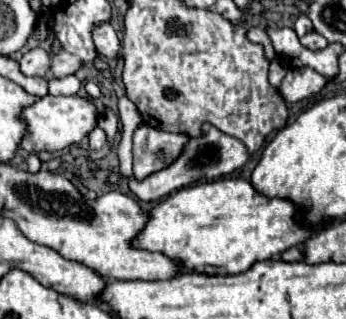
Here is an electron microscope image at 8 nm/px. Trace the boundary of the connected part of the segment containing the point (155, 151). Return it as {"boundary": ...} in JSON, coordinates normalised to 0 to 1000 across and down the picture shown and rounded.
{"boundary":[[[408,392],[384,417],[384,549],[390,561],[419,561],[425,549],[477,530],[517,492],[540,423],[483,417],[436,392]]]}

